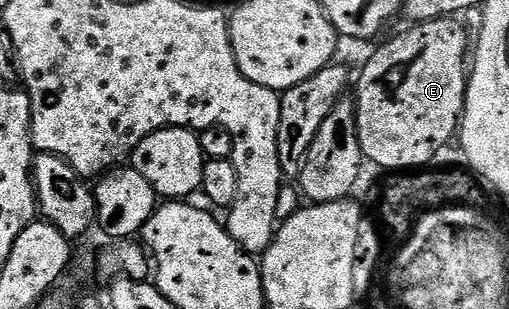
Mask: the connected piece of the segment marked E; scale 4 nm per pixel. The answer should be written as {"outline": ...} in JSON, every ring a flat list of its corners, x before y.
{"outline":[[450,16,448,18,436,18,433,21,418,23,408,27,409,30,397,35,395,38,387,41,379,47,365,62,365,67,361,70,361,75,356,75,355,88,357,84,357,98,355,105,357,107,357,131,359,132,359,144,361,153,366,159,369,158,377,166,382,166,385,172,404,172,414,168,425,168,430,165,429,162,449,141,454,141,461,125,461,115,465,113,465,87,467,85,467,57,471,46,471,36,469,38,466,28,460,23,461,20]]}

